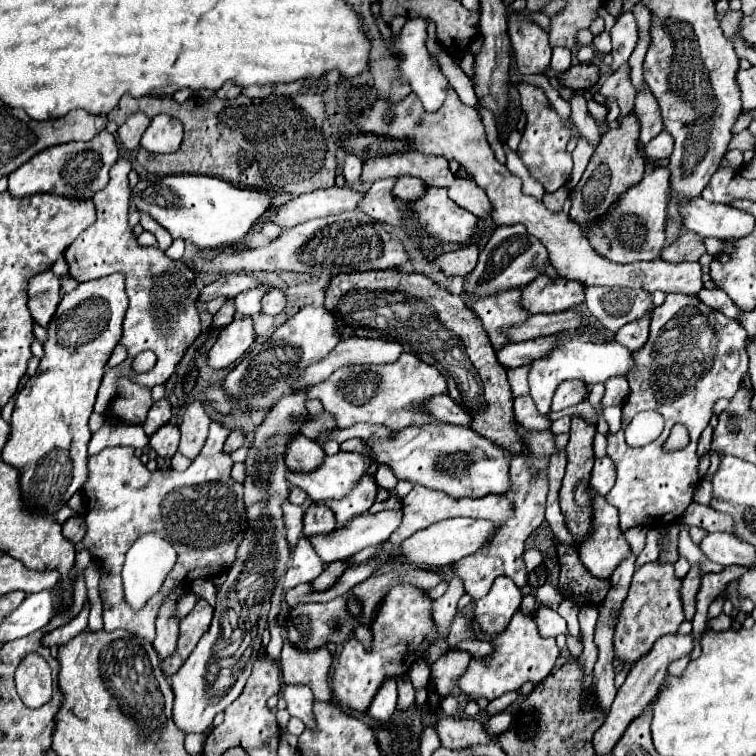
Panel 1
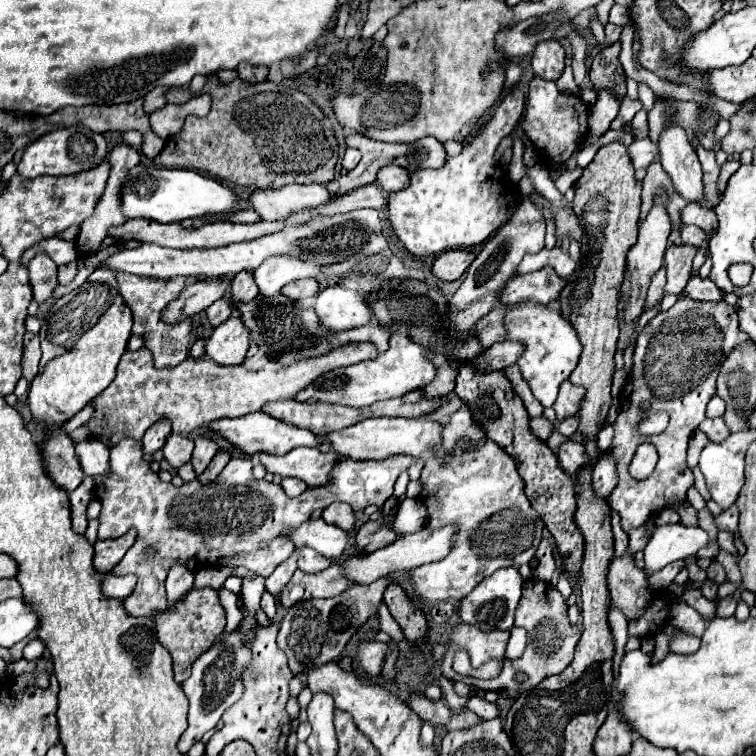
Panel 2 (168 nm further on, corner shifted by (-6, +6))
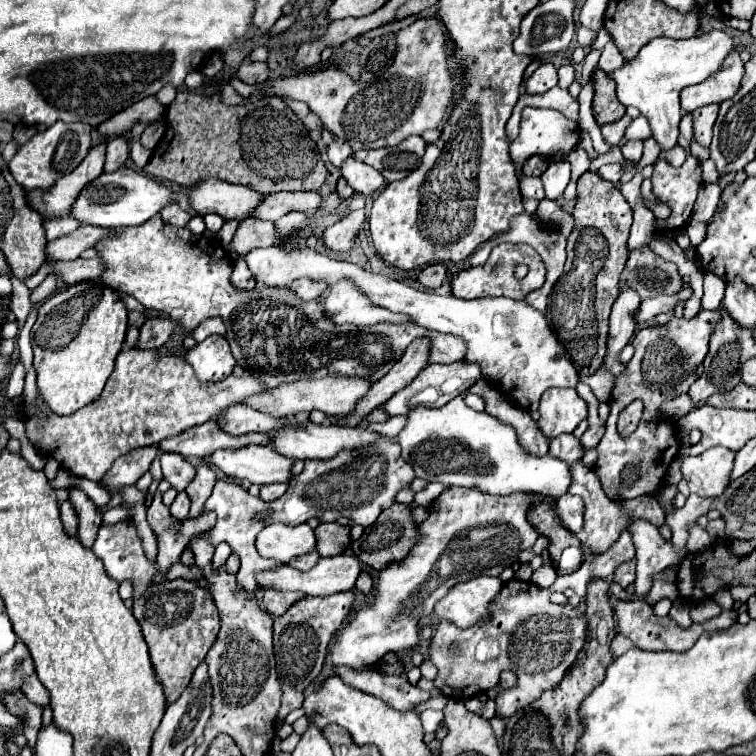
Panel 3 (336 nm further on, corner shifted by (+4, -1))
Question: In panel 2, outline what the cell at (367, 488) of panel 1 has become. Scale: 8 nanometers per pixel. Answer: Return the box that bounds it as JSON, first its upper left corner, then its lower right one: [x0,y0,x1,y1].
[94,439,412,617]

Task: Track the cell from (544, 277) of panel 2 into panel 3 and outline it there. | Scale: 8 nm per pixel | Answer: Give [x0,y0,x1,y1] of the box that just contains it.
[452,244,546,300]

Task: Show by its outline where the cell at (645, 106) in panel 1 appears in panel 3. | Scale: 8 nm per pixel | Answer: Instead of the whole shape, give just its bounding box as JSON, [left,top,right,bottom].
[622,140,642,162]

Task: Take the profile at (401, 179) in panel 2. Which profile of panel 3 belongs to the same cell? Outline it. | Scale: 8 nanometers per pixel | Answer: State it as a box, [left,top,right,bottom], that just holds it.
[342,156,386,196]

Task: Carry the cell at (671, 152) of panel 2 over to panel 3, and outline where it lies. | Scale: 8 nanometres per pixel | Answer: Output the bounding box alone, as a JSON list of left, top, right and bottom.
[612,30,736,152]

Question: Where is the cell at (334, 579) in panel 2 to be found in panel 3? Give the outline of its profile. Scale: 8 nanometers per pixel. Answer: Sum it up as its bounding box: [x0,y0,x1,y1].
[262,590,306,618]

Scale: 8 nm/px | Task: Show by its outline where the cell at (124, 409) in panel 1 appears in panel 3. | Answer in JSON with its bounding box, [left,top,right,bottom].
[22,348,266,482]

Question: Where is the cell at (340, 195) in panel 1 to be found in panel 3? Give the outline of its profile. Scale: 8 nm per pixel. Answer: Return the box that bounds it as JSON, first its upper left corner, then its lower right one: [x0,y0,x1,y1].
[190,180,266,220]

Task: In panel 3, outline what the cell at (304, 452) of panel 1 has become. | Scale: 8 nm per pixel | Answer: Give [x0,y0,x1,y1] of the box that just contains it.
[160,420,272,458]

